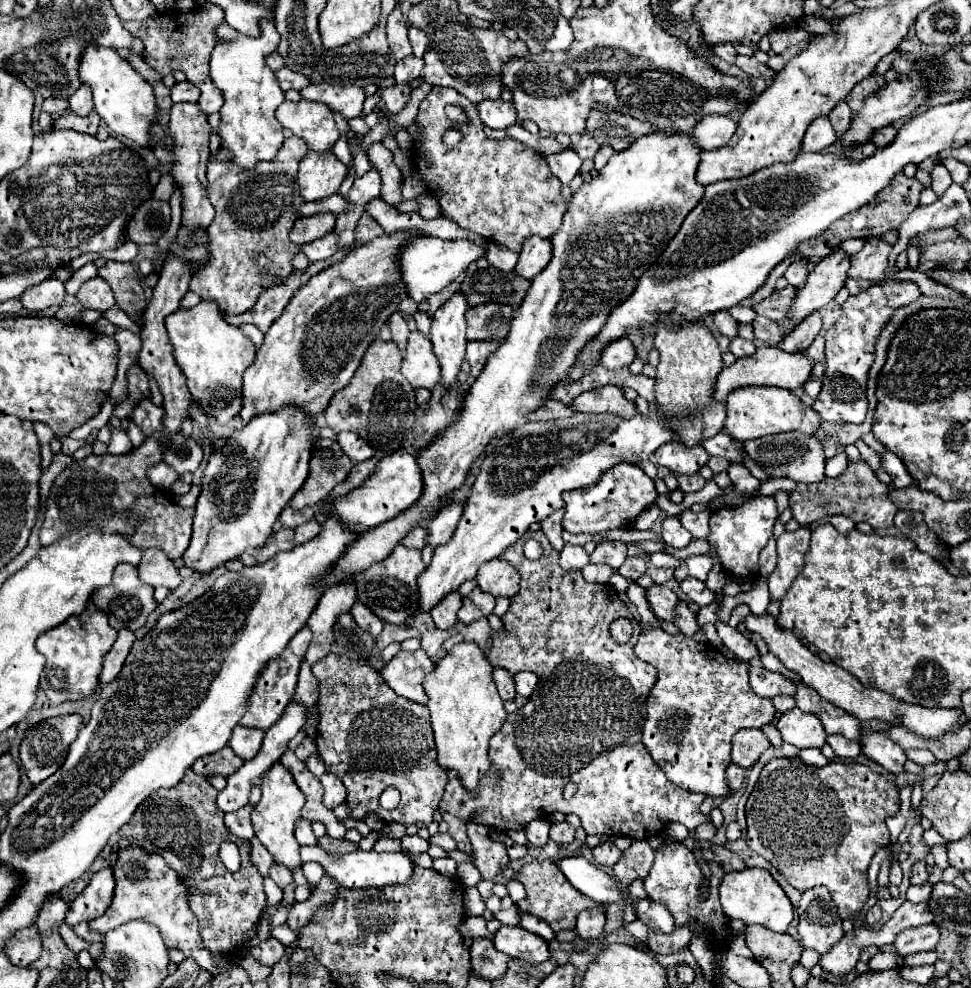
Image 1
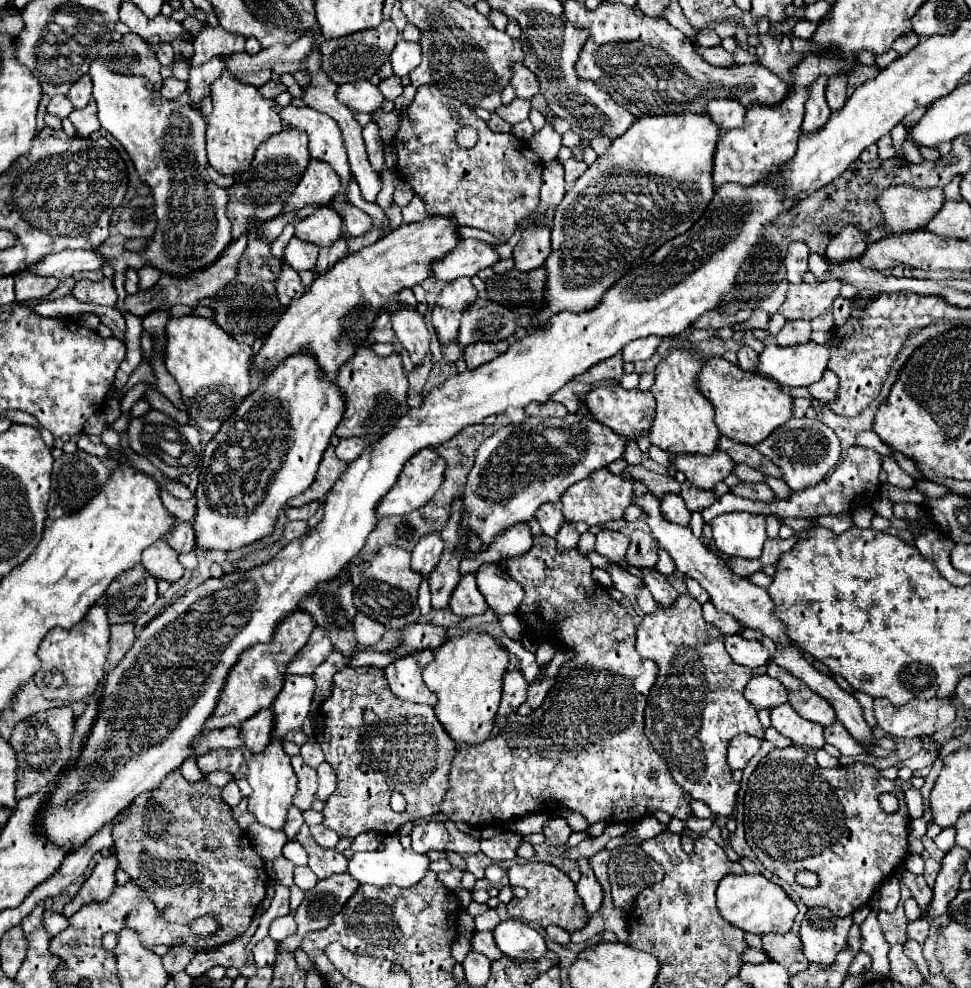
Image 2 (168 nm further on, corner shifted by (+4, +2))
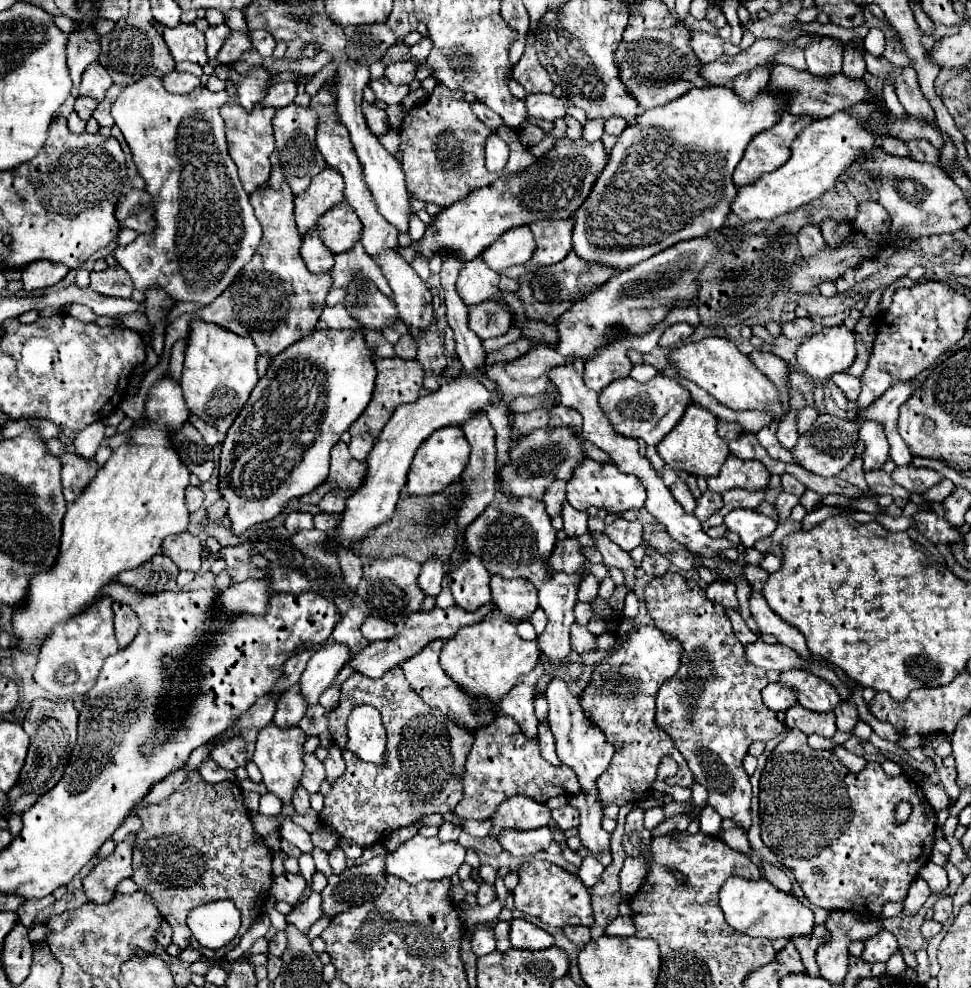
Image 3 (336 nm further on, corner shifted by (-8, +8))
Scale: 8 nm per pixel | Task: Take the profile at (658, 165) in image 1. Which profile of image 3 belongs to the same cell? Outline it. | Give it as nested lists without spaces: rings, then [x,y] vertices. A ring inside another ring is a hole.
[[[714,85],[714,87],[704,87],[704,89],[690,89],[688,93],[684,93],[682,97],[678,97],[676,101],[668,103],[668,105],[662,105],[662,107],[654,107],[654,109],[648,109],[644,113],[640,113],[624,131],[622,135],[618,137],[618,143],[614,145],[614,149],[610,151],[610,161],[606,165],[606,169],[602,171],[602,175],[598,177],[590,197],[584,201],[584,205],[576,211],[574,219],[576,219],[576,225],[574,225],[574,231],[572,231],[572,241],[574,241],[574,251],[578,253],[578,257],[582,257],[584,261],[594,261],[594,263],[602,263],[602,265],[610,265],[614,267],[616,271],[620,269],[630,269],[632,265],[680,243],[680,241],[688,241],[688,239],[696,239],[696,237],[704,237],[706,233],[710,231],[716,231],[720,227],[724,227],[724,221],[730,213],[730,203],[734,201],[736,197],[736,187],[732,183],[732,173],[740,161],[740,157],[744,155],[744,149],[746,145],[760,133],[760,131],[766,131],[766,129],[772,129],[772,125],[776,125],[782,117],[782,113],[786,111],[786,105],[788,105],[788,99],[784,93],[776,93],[776,91],[770,91],[770,89],[764,89],[760,93],[756,93],[756,99],[752,101],[742,101],[738,97],[738,93],[732,89],[732,87],[724,87],[724,85]]]

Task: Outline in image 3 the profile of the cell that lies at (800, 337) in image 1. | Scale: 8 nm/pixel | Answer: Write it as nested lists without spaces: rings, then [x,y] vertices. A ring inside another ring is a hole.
[[[808,317],[782,323],[782,335],[788,339],[806,339],[810,333],[812,333],[812,321]]]

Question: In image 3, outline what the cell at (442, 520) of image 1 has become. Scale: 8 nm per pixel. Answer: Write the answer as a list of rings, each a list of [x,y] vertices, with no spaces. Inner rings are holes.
[[[438,559],[426,561],[426,563],[422,565],[420,577],[418,577],[418,583],[420,583],[422,593],[426,593],[426,595],[430,595],[430,597],[436,597],[436,595],[440,593],[442,577],[444,577],[444,563],[440,563]]]

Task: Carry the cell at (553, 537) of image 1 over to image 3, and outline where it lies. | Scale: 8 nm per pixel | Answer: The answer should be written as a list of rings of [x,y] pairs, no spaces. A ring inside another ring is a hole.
[[[554,481],[552,485],[548,485],[548,493],[544,493],[546,513],[550,517],[560,515],[560,507],[564,499],[566,499],[566,481]]]

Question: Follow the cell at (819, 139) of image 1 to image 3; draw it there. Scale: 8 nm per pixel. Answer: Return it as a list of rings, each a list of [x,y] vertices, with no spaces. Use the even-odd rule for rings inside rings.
[[[820,37],[812,41],[806,49],[808,71],[818,77],[828,77],[842,71],[842,43],[834,37]]]

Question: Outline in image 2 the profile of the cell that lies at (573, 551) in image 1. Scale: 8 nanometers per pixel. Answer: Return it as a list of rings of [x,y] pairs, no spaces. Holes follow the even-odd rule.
[[[564,523],[564,527],[562,527],[560,533],[556,535],[558,551],[570,551],[570,549],[574,549],[574,547],[578,545],[578,539],[580,539],[580,535],[578,535],[568,523]]]

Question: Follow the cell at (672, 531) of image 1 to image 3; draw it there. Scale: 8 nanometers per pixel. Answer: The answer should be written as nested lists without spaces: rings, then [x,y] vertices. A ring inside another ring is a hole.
[[[678,481],[678,483],[674,483],[674,485],[670,487],[670,491],[672,491],[674,499],[684,507],[684,511],[686,511],[686,513],[692,513],[692,511],[694,511],[696,501],[694,501],[694,497],[690,495],[690,489],[688,489],[688,485],[686,485],[686,483]]]

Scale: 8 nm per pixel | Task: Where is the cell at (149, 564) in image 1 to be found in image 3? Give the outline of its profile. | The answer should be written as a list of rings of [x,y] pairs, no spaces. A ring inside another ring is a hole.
[[[184,531],[164,539],[162,551],[178,565],[182,571],[198,571],[202,563],[202,543],[196,535]]]

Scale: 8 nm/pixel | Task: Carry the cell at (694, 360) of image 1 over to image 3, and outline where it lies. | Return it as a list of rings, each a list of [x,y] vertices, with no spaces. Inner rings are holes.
[[[692,403],[686,409],[680,423],[668,433],[668,437],[664,437],[664,441],[660,441],[656,451],[666,461],[666,465],[670,465],[672,469],[680,469],[690,475],[706,477],[706,479],[716,477],[720,473],[720,467],[724,465],[726,457],[730,455],[728,443],[722,437],[718,437],[718,433],[716,433],[716,417],[696,403]]]

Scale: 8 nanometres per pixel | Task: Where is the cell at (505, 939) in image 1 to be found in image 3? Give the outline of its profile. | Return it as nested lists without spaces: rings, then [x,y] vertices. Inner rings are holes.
[[[512,919],[510,941],[512,941],[512,947],[530,949],[530,951],[548,949],[554,945],[554,937],[550,933],[542,931],[540,927],[536,927],[534,923],[528,923],[524,919]]]

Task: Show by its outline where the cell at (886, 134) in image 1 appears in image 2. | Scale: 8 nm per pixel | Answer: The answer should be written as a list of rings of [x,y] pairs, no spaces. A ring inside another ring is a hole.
[[[884,135],[882,139],[880,139],[880,143],[878,143],[878,157],[880,159],[890,159],[890,157],[894,157],[896,153],[894,153],[894,147],[892,147],[892,137],[890,135]]]

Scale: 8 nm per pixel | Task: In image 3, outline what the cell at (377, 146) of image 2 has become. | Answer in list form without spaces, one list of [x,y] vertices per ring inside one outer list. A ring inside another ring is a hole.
[[[362,103],[362,113],[364,113],[364,119],[366,119],[368,129],[370,129],[374,135],[380,135],[380,133],[386,133],[386,131],[388,131],[386,111],[378,109],[378,107],[372,105],[372,103]]]

